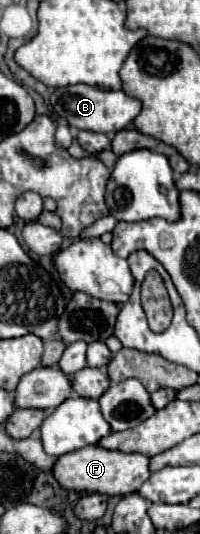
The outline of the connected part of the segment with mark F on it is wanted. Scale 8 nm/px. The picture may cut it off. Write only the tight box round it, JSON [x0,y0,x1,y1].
[53,445,151,495]

